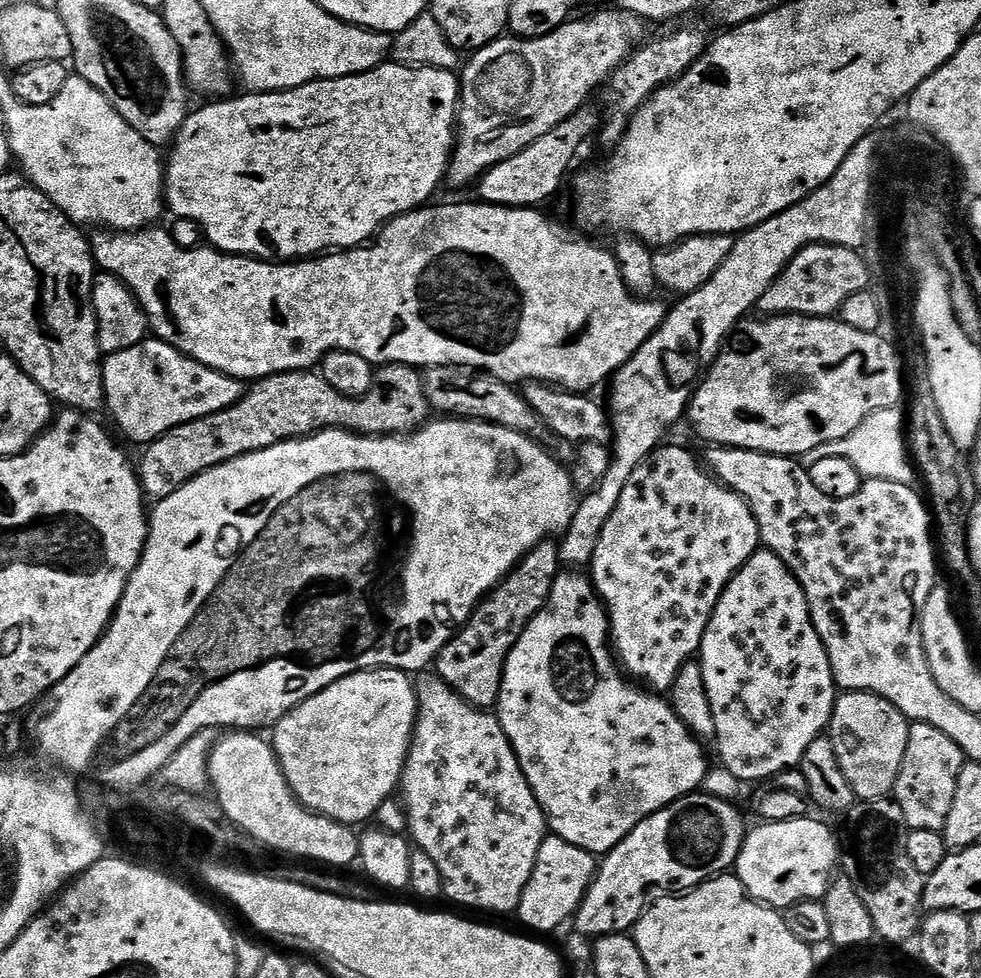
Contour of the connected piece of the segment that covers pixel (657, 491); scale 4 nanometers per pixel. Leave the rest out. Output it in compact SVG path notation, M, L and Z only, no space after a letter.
M668 447L657 448L640 463L638 470L634 470L634 474L630 474L630 482L626 482L622 490L622 498L618 498L618 506L614 506L614 514L610 514L610 522L602 526L602 538L598 538L598 550L594 550L594 558L590 565L592 586L596 590L596 595L606 605L610 647L615 659L633 681L639 682L645 689L657 694L667 693L672 687L674 678L678 678L678 672L682 670L684 663L699 653L706 626L718 606L718 598L722 598L734 574L738 574L738 570L742 570L742 566L746 566L749 558L761 547L758 522L744 499L736 492L731 492L729 488L724 487L715 476L705 471L701 461L697 457L696 461L686 449Z

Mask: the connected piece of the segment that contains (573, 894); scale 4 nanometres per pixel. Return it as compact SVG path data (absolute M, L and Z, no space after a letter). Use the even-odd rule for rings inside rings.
M549 834L542 842L542 850L538 850L538 858L534 862L534 874L530 874L530 882L520 895L518 917L528 928L536 932L552 932L559 924L573 919L578 906L596 877L598 860L593 853L582 850L562 837Z

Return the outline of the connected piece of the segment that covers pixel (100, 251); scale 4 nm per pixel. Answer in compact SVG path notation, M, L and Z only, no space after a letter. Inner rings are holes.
M475 202L476 204L436 204L425 206L423 208L415 208L413 212L407 212L401 216L395 216L389 224L385 224L379 232L376 233L374 239L359 247L350 248L347 250L332 250L327 254L321 254L315 258L306 260L298 260L295 262L273 262L270 260L258 260L254 256L231 256L229 252L218 252L211 246L201 246L194 250L182 250L182 246L178 246L178 242L174 242L171 231L160 229L160 226L149 226L141 228L138 232L114 232L111 230L97 231L97 236L91 237L90 243L92 246L92 258L96 261L96 267L99 271L108 272L112 276L116 276L125 284L134 294L134 298L142 306L142 310L148 319L148 327L151 335L158 340L165 340L170 346L174 346L183 356L189 356L191 360L202 362L202 366L218 370L222 374L232 376L235 380L241 382L255 382L257 380L265 380L267 376L277 376L283 372L306 372L315 369L320 361L324 359L324 355L328 352L337 352L338 350L346 350L350 354L362 354L362 358L366 358L366 362L370 362L373 366L383 366L385 364L408 364L411 368L417 370L427 370L429 368L437 368L438 366L452 366L454 368L463 368L465 370L475 370L480 374L487 374L494 380L501 380L503 384L511 384L513 386L523 385L525 382L539 382L542 384L550 384L559 386L565 392L579 392L581 394L591 393L591 388L596 388L600 383L607 381L609 378L616 375L616 371L622 366L626 366L626 362L630 362L630 358L634 358L634 354L638 354L638 350L643 344L650 339L658 330L658 326L662 326L664 317L666 315L665 305L660 305L656 298L641 298L633 296L629 292L627 286L622 282L622 274L620 267L616 261L615 255L611 251L608 252L604 248L599 248L596 244L591 244L588 240L583 240L580 236L575 236L572 232L567 232L560 224L555 224L552 220L547 220L543 216L543 211L536 208L503 208L502 206L494 206L493 204L485 204L483 202Z

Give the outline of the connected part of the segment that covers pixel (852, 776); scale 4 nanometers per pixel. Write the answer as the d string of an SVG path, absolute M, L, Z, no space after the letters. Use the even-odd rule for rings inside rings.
M844 692L837 695L830 739L838 766L857 801L883 800L893 795L896 779L902 770L902 758L906 758L909 727L910 721L878 694Z

